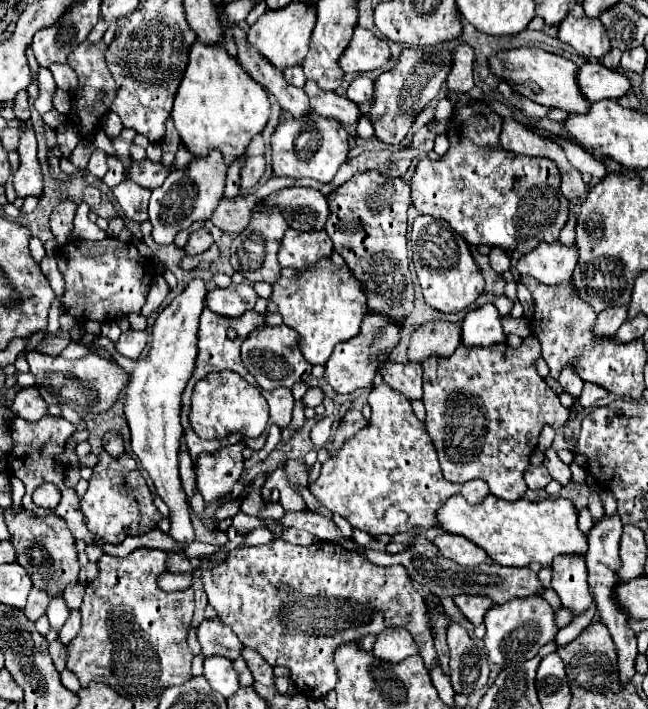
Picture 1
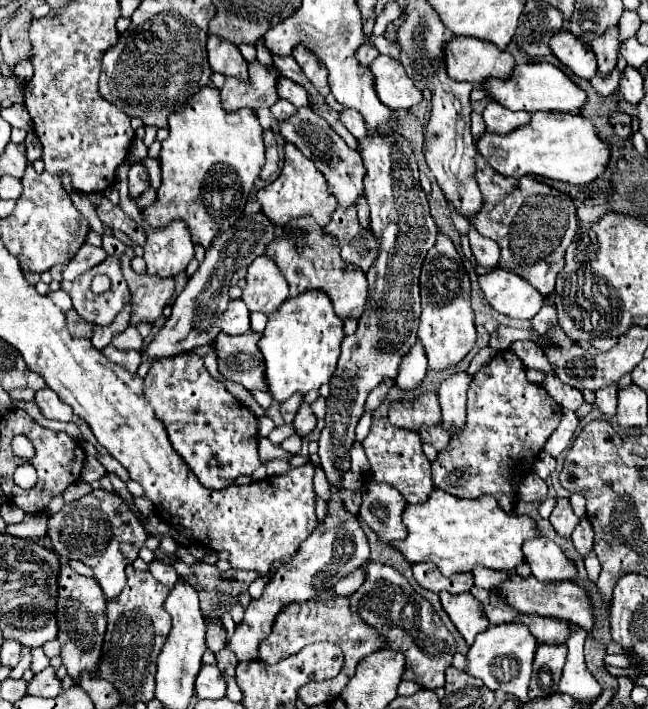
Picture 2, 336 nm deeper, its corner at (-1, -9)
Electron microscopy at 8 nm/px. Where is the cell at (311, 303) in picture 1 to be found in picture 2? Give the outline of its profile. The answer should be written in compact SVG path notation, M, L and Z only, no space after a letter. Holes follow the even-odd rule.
M306 291L298 297L286 299L278 309L278 315L274 313L268 319L262 335L258 349L262 351L266 365L266 391L274 401L284 403L294 393L306 395L330 381L340 357L344 331L342 319L334 315L332 303L322 291Z

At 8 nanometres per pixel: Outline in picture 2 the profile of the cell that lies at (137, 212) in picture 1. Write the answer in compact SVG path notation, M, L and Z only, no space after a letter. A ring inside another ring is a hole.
M132 163L130 165L128 179L130 179L130 195L134 195L134 197L138 197L142 191L146 191L150 187L148 171L142 163Z

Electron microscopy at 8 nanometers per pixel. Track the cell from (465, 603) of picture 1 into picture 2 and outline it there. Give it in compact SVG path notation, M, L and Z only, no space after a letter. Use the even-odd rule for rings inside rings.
M442 591L440 603L442 603L442 609L446 611L446 615L450 617L450 621L454 623L454 627L460 631L460 635L464 637L464 641L468 645L472 645L474 637L490 625L486 615L482 613L480 601L476 601L470 593L448 595L446 591Z

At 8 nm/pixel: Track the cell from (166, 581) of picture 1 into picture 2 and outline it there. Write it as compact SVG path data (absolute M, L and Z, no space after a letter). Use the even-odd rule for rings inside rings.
M160 561L148 563L148 571L154 573L154 579L158 579L158 581L162 581L162 583L168 583L168 585L174 585L174 581L178 579L178 573L174 571L174 567L164 565L164 563L160 563Z

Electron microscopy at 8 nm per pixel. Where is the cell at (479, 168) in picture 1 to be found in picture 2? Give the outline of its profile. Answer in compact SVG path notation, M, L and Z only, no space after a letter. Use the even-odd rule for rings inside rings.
M478 155L478 169L474 173L482 195L484 207L472 219L474 227L498 243L500 247L500 267L508 269L538 289L542 297L554 291L554 281L564 267L564 251L576 235L576 207L568 195L538 183L532 177L506 179L492 171L492 167Z

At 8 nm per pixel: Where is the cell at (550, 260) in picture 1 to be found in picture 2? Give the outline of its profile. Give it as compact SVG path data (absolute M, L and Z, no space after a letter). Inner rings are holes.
M496 267L478 277L480 289L488 303L502 315L512 319L532 319L544 305L544 297L518 275Z

